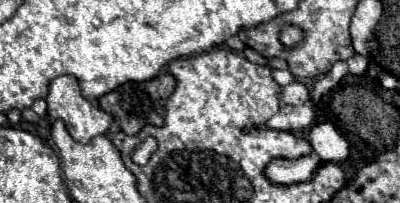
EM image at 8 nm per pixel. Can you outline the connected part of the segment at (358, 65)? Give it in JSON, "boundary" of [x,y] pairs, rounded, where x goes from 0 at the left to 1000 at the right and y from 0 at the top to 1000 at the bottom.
{"boundary":[[[885,271],[880,291],[870,291],[870,330],[875,330],[875,360],[885,360],[885,369],[900,369],[900,360],[910,360],[910,350],[920,340],[920,310],[925,310],[925,291],[920,291],[920,281],[900,281],[900,271]]]}

